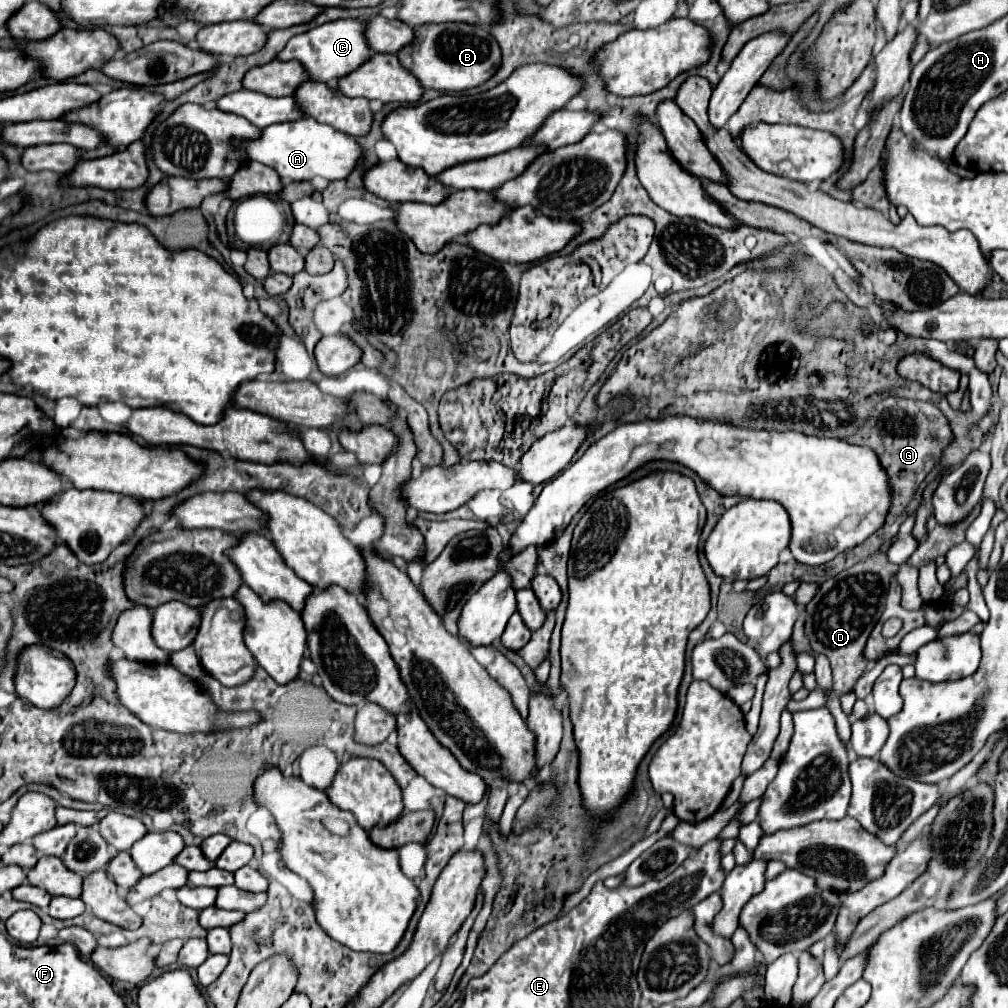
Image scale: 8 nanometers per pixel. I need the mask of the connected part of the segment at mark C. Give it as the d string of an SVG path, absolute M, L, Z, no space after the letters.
M334 20L322 26L316 26L304 34L298 34L288 40L288 44L278 52L278 60L298 60L306 74L318 82L330 82L334 78L342 78L356 70L370 58L372 50L366 46L362 20Z

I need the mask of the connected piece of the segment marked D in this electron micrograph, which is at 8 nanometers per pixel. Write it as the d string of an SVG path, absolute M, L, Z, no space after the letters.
M876 552L866 560L842 570L838 576L826 580L814 598L806 606L806 636L816 654L824 654L830 660L834 674L834 690L844 694L854 688L854 682L864 674L868 660L862 650L872 632L872 626L882 616L884 588L894 580L898 566L888 562L884 552Z

